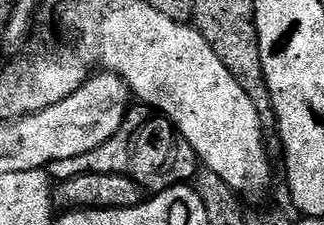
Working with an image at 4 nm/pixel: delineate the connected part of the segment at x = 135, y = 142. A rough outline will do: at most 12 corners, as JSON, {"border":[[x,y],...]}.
{"border":[[141,102],[104,146],[52,162],[54,178],[124,174],[150,194],[193,181],[200,161]]}

